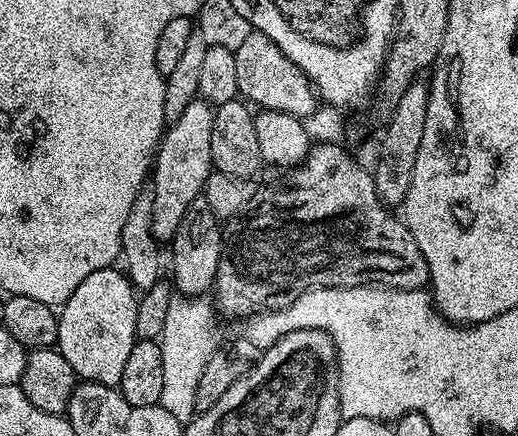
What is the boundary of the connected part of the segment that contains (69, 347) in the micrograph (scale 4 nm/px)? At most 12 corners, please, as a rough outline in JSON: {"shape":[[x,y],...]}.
{"shape":[[110,266],[58,313],[56,347],[116,387],[135,346],[137,292]]}

